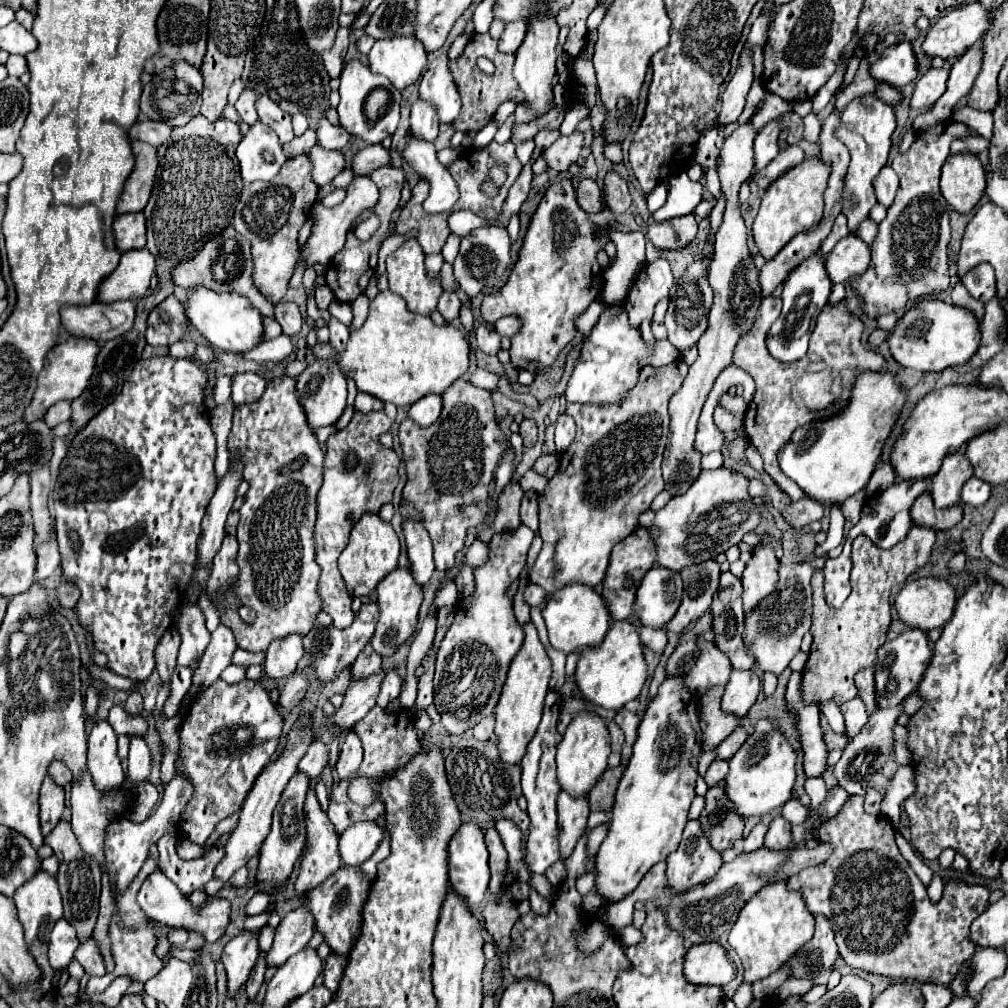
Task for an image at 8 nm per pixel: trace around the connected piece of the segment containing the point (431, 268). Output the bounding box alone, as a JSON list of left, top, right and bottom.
[425,254,443,278]

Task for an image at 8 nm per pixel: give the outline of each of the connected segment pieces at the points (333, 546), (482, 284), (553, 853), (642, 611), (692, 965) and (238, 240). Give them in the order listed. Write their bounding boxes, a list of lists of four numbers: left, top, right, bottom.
[[315,412,399,628],[453,226,511,296],[521,690,561,874],[635,566,683,628],[683,942,737,986],[173,226,273,318]]

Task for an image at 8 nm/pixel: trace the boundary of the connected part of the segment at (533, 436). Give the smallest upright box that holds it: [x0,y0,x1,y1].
[519,420,537,448]

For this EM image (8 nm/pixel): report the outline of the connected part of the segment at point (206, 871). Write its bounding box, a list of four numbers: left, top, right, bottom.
[157,834,223,896]

